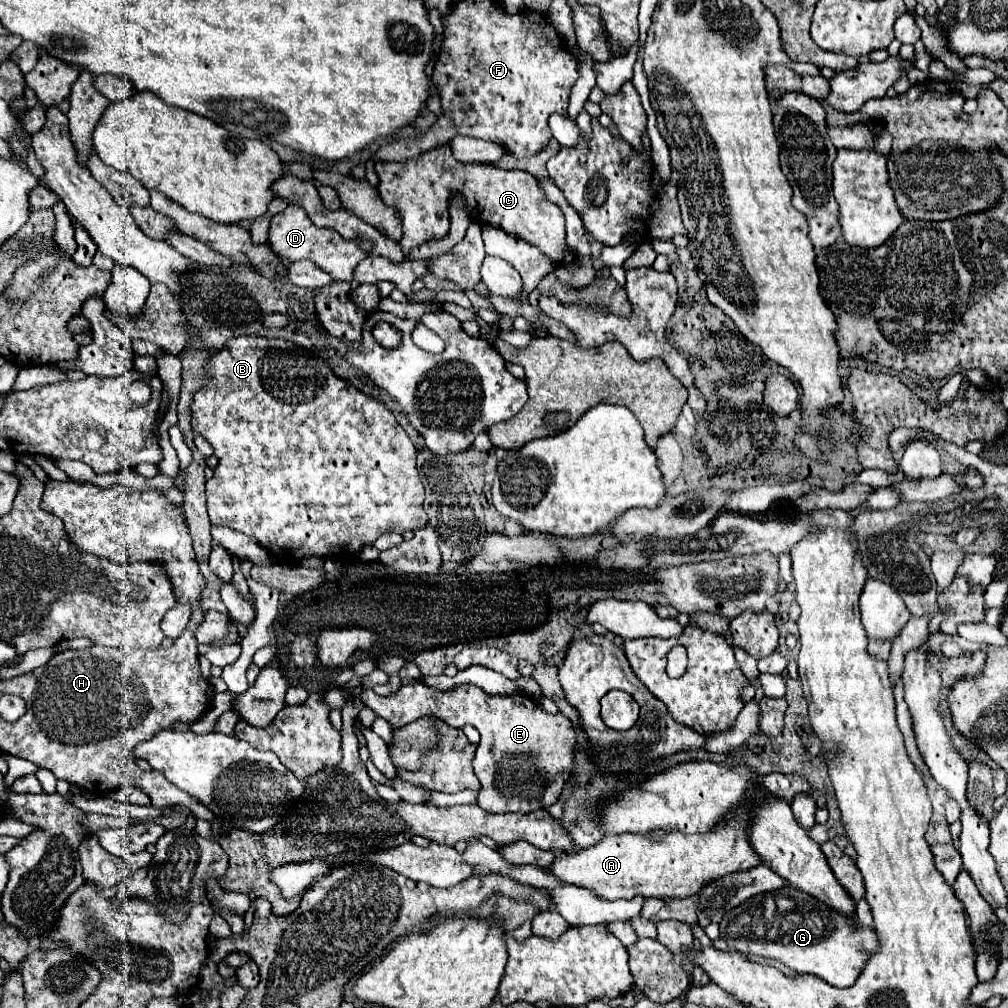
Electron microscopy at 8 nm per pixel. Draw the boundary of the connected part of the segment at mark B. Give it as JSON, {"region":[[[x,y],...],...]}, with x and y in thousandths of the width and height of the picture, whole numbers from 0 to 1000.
{"region":[[[229,335],[225,343],[213,351],[207,359],[209,379],[201,383],[191,395],[189,407],[191,407],[191,427],[199,431],[213,446],[213,452],[217,454],[217,460],[213,464],[213,470],[209,476],[203,478],[203,490],[205,490],[205,508],[211,522],[225,522],[233,528],[241,528],[255,536],[269,552],[281,556],[281,558],[297,558],[303,552],[354,552],[358,544],[364,540],[372,540],[372,536],[380,528],[402,528],[402,526],[414,526],[424,520],[424,510],[420,506],[420,480],[416,474],[416,468],[412,464],[412,442],[408,440],[402,427],[394,421],[392,413],[382,405],[380,399],[362,393],[356,389],[350,381],[330,371],[326,361],[316,355],[314,351],[287,339],[287,337],[267,337],[267,335]]]}

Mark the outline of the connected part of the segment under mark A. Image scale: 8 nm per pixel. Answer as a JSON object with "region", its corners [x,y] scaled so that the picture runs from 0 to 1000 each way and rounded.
{"region":[[[733,804],[713,823],[701,825],[701,827],[682,829],[682,827],[666,825],[666,827],[640,827],[640,829],[634,829],[634,827],[600,829],[596,835],[592,835],[586,841],[576,843],[574,847],[553,849],[549,857],[541,861],[541,865],[549,867],[557,877],[580,879],[590,889],[600,891],[600,893],[616,893],[616,891],[626,893],[630,889],[640,889],[640,891],[646,889],[646,891],[656,891],[656,893],[658,891],[684,891],[684,889],[693,887],[693,883],[697,883],[697,879],[701,879],[703,875],[713,873],[727,865],[745,863],[747,859],[755,855],[741,835],[741,827],[739,827],[741,813],[743,813],[743,806]]]}

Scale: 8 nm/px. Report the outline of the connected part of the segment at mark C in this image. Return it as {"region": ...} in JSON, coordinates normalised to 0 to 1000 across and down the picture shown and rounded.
{"region":[[[439,143],[414,159],[404,161],[374,161],[376,175],[376,194],[378,198],[396,210],[400,234],[396,244],[406,258],[406,250],[418,244],[424,238],[436,238],[443,234],[445,218],[445,198],[451,192],[457,192],[463,210],[469,218],[475,218],[477,224],[497,226],[503,232],[509,232],[529,244],[533,244],[541,254],[545,254],[551,264],[564,266],[570,262],[570,250],[561,240],[561,214],[553,202],[541,198],[539,190],[533,185],[533,177],[517,169],[499,169],[489,167],[487,163],[459,163],[449,157],[447,145]]]}

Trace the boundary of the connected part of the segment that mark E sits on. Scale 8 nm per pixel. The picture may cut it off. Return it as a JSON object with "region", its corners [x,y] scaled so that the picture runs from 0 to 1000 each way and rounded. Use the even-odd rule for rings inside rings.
{"region":[[[408,677],[398,681],[390,690],[374,690],[370,685],[362,685],[358,694],[390,722],[400,722],[418,710],[434,710],[449,722],[459,722],[463,718],[471,720],[477,728],[469,754],[471,768],[477,776],[473,798],[489,808],[525,808],[535,802],[545,802],[555,794],[555,788],[570,762],[572,728],[566,714],[555,706],[541,706],[519,687],[489,690],[469,679],[457,679],[451,685],[436,687],[422,677]],[[507,784],[519,784],[519,790],[511,790]]]}

